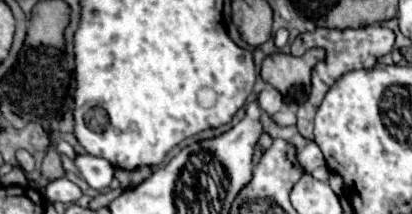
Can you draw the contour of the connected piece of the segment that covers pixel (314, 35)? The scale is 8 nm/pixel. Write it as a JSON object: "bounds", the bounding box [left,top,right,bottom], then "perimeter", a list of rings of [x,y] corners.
{"bounds":[297,24,395,140],"perimeter":[[[371,24],[365,28],[357,28],[357,30],[335,30],[335,28],[315,28],[311,32],[303,32],[297,36],[297,40],[315,40],[313,46],[323,48],[325,50],[325,58],[321,62],[317,62],[317,66],[313,68],[313,88],[309,94],[309,100],[303,104],[303,108],[297,110],[297,126],[299,126],[299,134],[307,140],[315,140],[313,138],[313,118],[315,112],[319,110],[327,90],[347,72],[359,70],[359,68],[373,68],[377,64],[379,58],[387,56],[393,50],[395,44],[395,34],[393,30],[389,30],[387,26],[381,24]]]}

